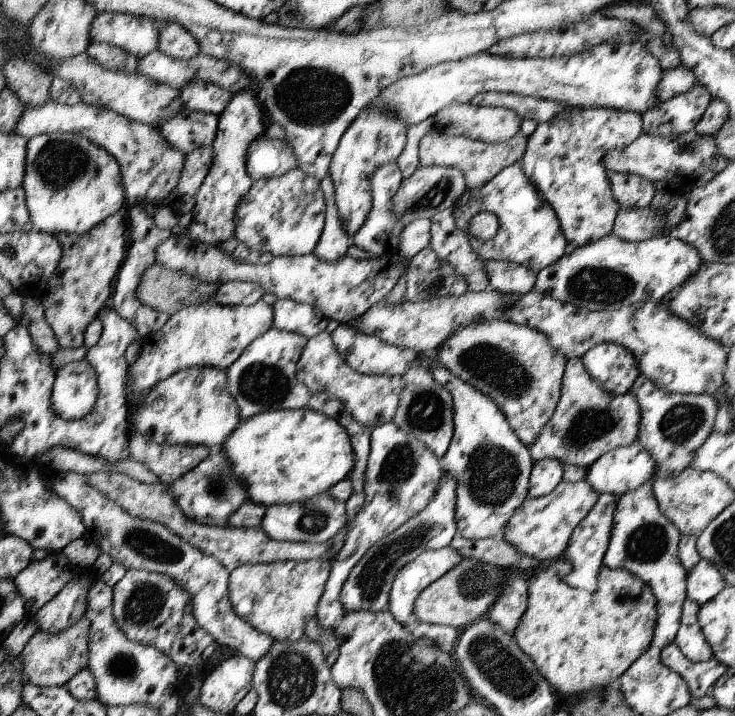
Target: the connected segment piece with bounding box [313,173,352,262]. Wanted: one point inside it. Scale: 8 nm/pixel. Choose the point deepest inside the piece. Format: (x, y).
(334, 243)

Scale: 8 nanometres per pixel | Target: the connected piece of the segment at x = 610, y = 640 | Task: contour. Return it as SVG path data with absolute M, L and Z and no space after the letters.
M560 559L556 562L548 563L548 566L540 569L536 569L530 579L527 581L528 584L528 608L526 608L526 612L524 612L524 618L520 620L520 626L516 628L516 632L514 632L514 640L516 640L516 644L520 647L520 650L529 656L534 664L543 676L544 680L548 681L554 690L558 690L562 692L562 694L576 694L578 696L583 696L593 689L602 689L603 687L608 686L610 682L615 682L644 654L645 650L650 648L652 644L652 639L654 638L654 629L656 626L656 619L658 616L658 608L657 608L657 600L652 592L652 589L647 584L644 584L640 578L634 576L631 572L628 572L626 569L611 569L607 566L602 565L599 568L599 574L597 575L597 589L590 593L590 600L588 600L588 594L586 596L580 596L580 589L574 586L568 586L568 582L564 582L564 578L572 572L573 567L570 564L570 561L566 559Z

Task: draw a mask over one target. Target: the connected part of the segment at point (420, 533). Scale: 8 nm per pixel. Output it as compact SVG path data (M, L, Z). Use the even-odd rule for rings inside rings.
M444 472L428 506L408 519L408 522L404 522L400 528L393 530L392 534L372 544L368 552L358 560L358 564L348 575L348 580L344 582L340 593L344 613L360 612L360 610L370 610L370 612L385 610L388 606L392 583L398 572L408 562L416 560L423 551L438 550L448 546L456 533L456 478Z

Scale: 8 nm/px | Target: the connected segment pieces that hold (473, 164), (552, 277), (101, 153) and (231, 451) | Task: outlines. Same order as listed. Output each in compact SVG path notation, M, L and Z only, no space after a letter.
M433 129L428 131L419 142L420 167L441 166L457 168L463 172L465 188L480 189L503 168L515 162L520 162L524 156L526 145L527 137L524 137L520 131L506 142L486 143L466 137L453 137Z
M610 233L596 242L569 247L566 254L556 264L552 264L538 273L534 291L590 311L614 311L642 302L658 304L663 296L694 277L694 274L700 270L702 262L696 248L692 248L668 234L654 236L654 238L648 238L642 242L626 242Z
M56 132L32 137L26 172L21 187L26 191L33 230L38 232L82 236L127 206L119 161L84 135Z
M278 409L240 421L218 450L224 452L233 473L244 482L248 499L272 506L306 502L348 478L354 468L354 450L348 432L336 419L309 409Z

